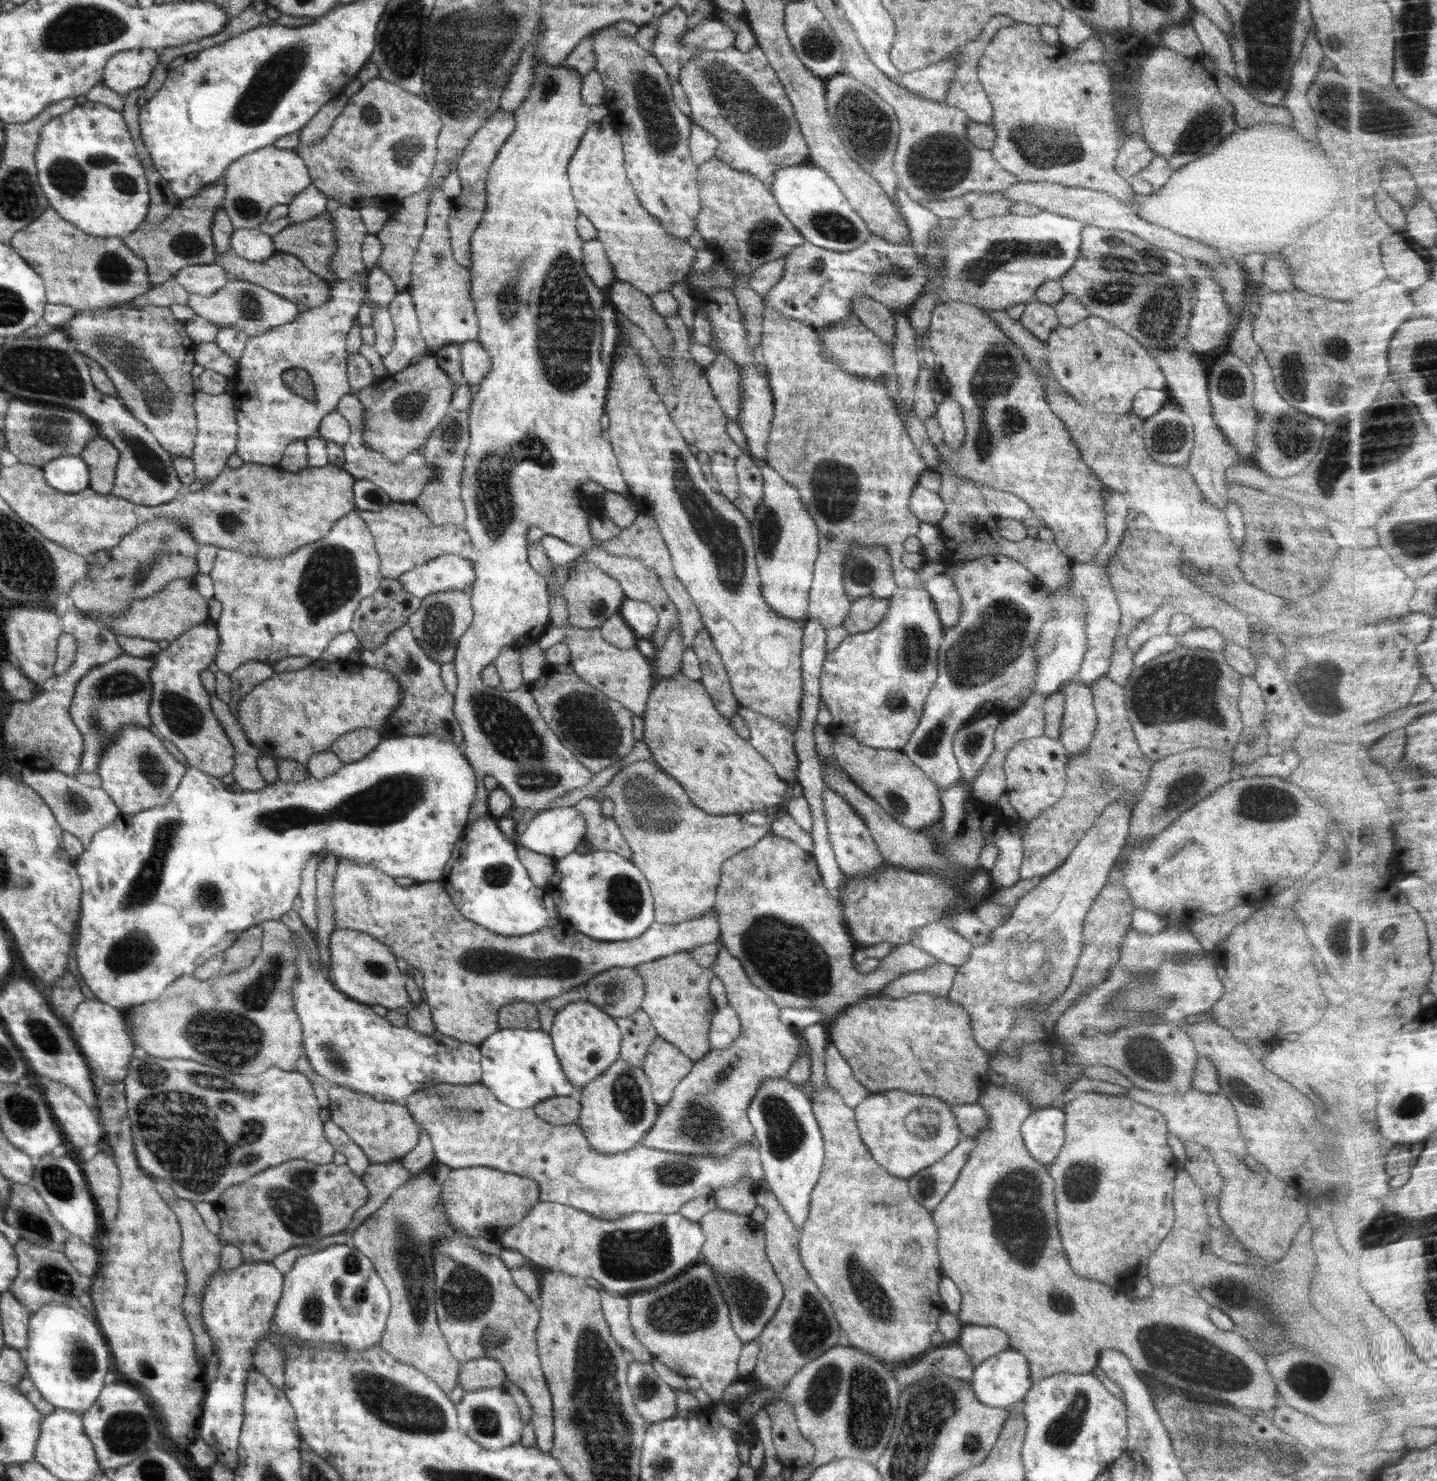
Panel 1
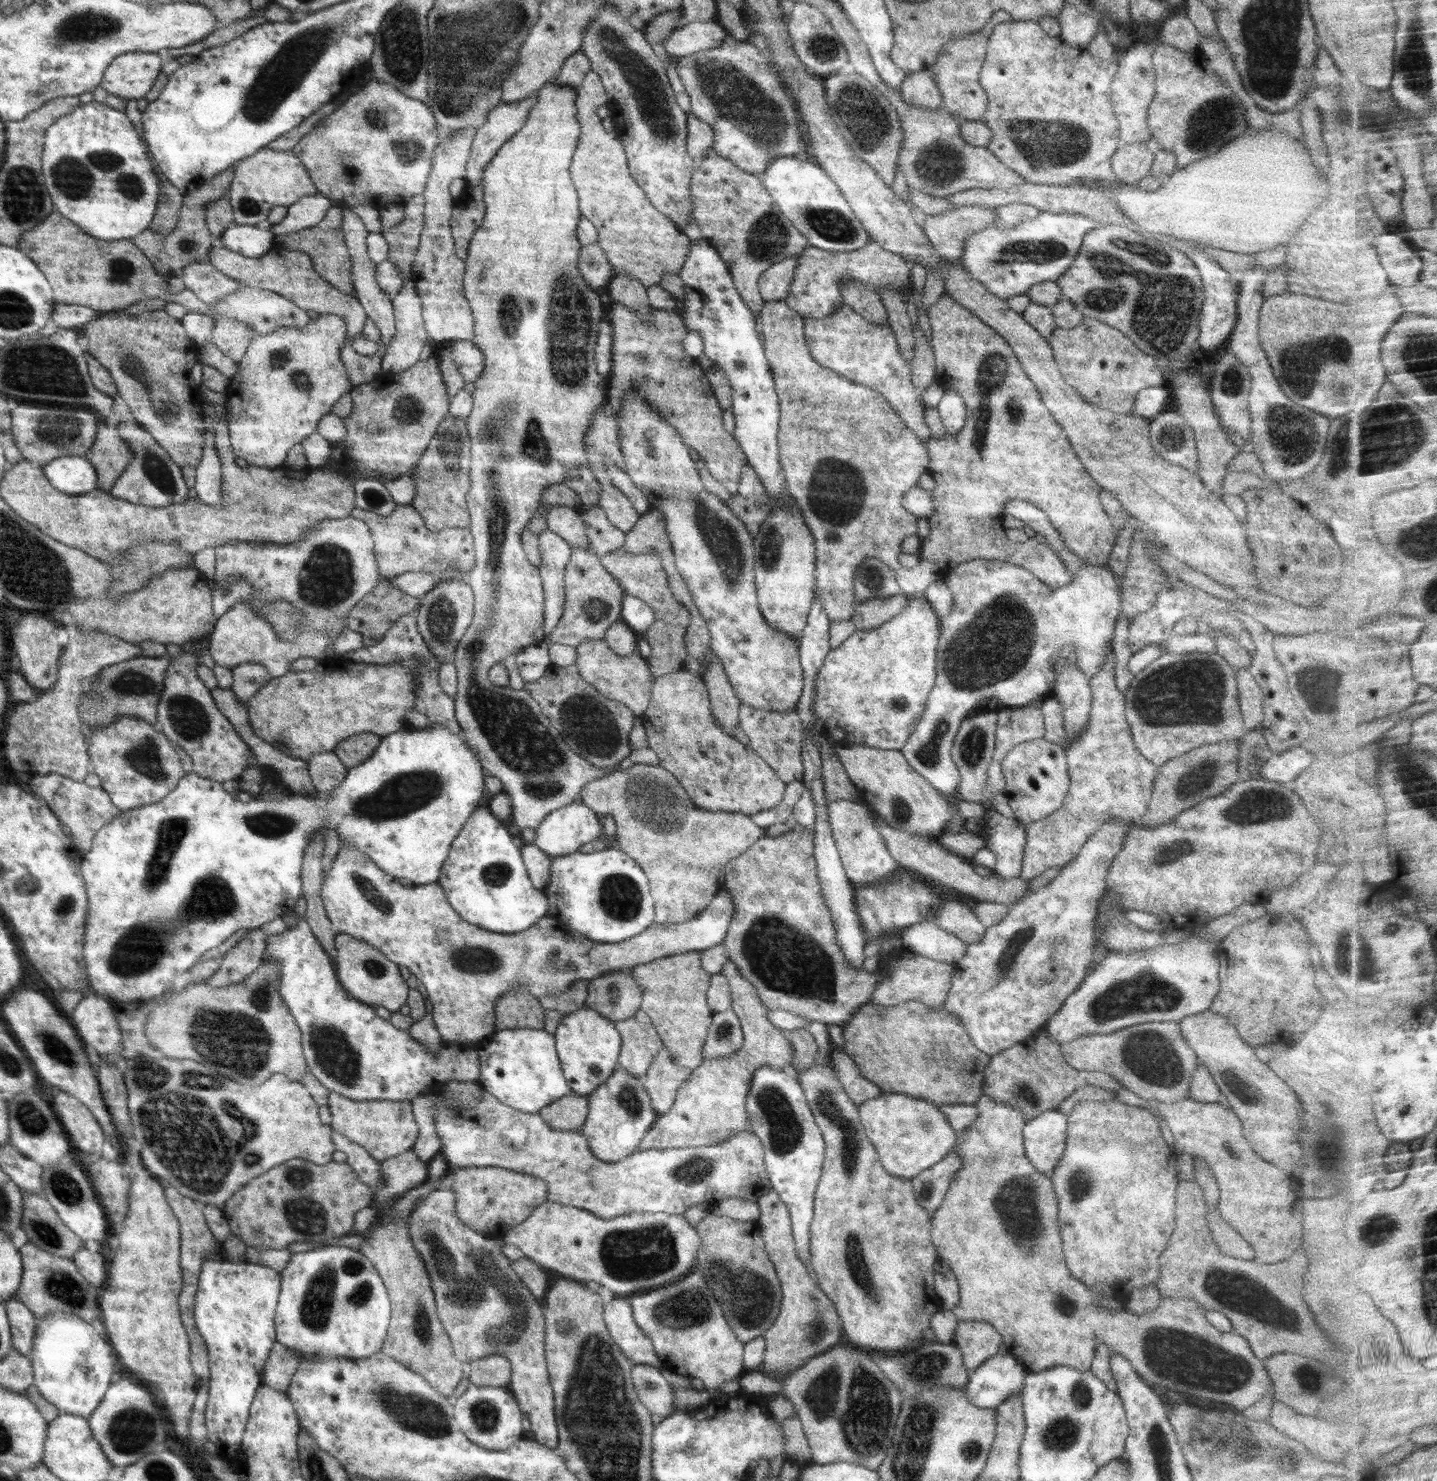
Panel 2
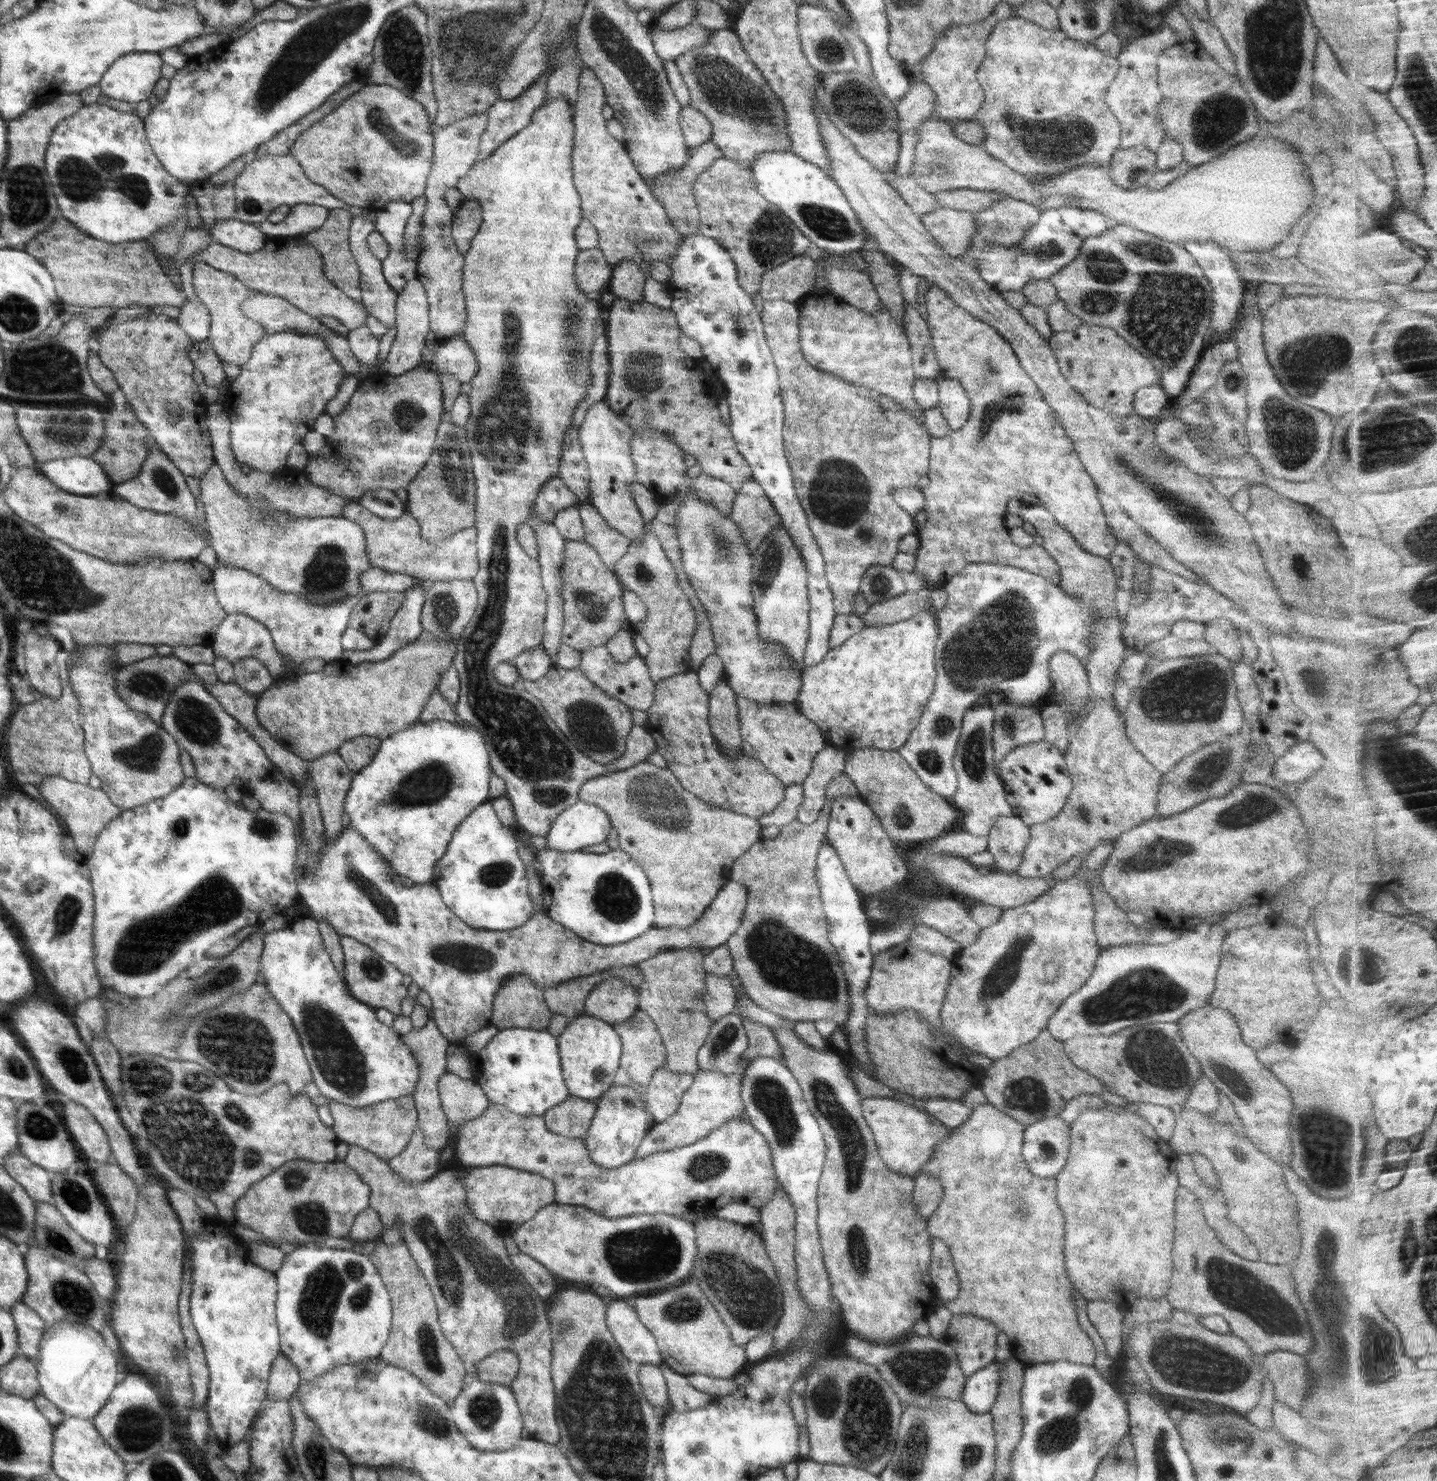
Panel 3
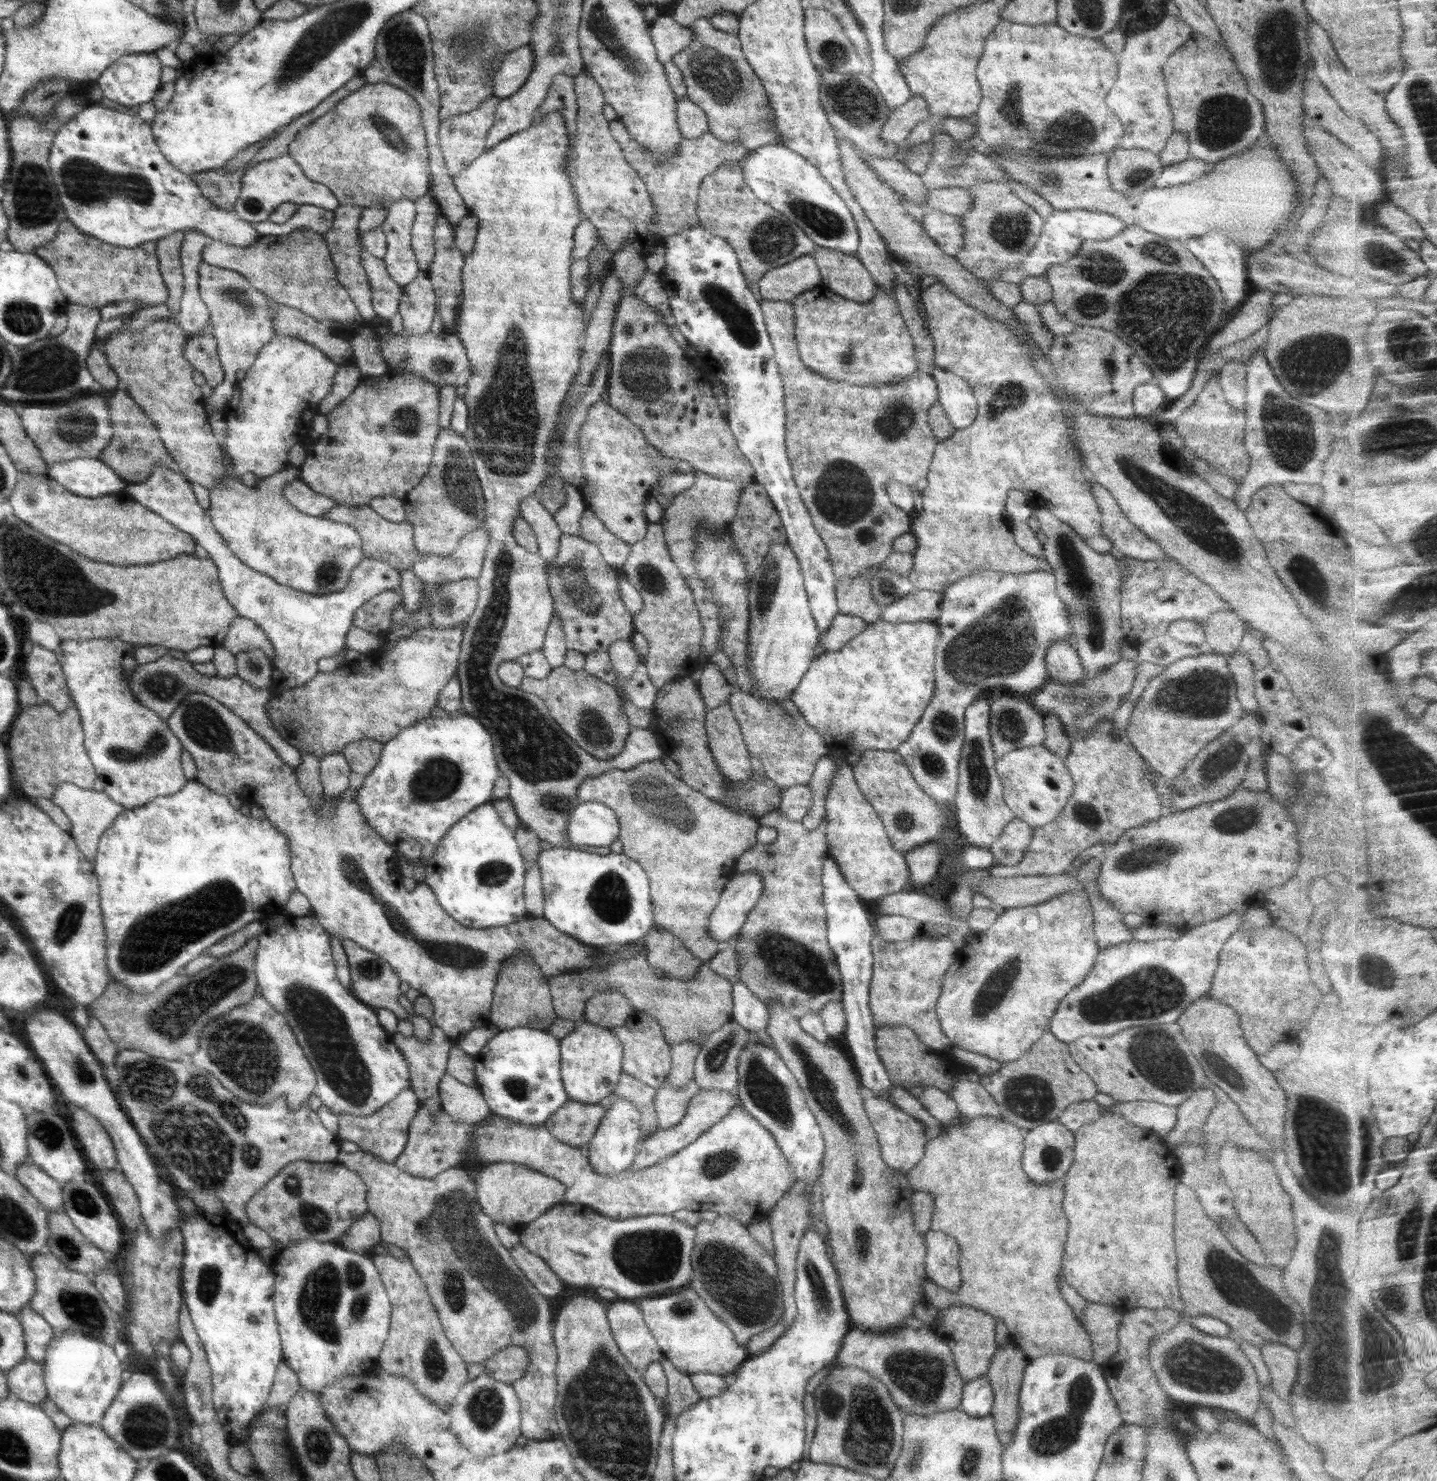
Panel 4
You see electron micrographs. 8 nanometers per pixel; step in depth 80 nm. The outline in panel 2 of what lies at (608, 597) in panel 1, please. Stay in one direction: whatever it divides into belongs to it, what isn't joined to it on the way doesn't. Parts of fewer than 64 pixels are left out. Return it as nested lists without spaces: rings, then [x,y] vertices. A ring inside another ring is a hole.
[[[571,547],[571,557],[565,568],[565,603],[560,623],[546,636],[548,645],[580,646],[585,640],[603,640],[612,623],[621,619],[625,590],[602,566],[591,550]]]

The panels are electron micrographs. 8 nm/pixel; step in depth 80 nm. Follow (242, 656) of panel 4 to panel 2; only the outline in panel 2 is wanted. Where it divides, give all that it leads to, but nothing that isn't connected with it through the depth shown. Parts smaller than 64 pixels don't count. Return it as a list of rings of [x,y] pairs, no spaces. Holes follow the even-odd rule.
[[[251,662],[239,664],[231,671],[233,683],[230,689],[243,703],[250,700],[272,677],[264,665]]]

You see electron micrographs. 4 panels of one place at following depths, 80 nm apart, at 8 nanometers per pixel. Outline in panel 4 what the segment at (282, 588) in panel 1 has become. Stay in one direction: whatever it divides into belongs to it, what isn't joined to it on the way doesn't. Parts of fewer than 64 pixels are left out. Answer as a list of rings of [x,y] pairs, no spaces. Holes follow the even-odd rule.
[[[285,466],[270,476],[259,479],[257,487],[248,488],[242,481],[225,475],[218,485],[210,489],[208,516],[225,545],[246,566],[265,574],[278,584],[315,595],[340,592],[347,586],[352,569],[364,558],[359,532],[349,524],[327,518],[310,516],[289,505],[282,495],[288,483],[300,477],[299,467]],[[246,617],[235,618],[231,622],[220,646],[232,654],[260,649],[270,660],[273,659],[275,651],[265,632],[256,625],[256,622]]]

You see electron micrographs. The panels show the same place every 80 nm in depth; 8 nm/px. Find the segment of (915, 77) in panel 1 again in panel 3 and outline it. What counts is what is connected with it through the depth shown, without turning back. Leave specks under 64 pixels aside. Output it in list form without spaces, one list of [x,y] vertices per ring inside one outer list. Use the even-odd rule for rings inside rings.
[[[911,82],[909,91],[895,103],[898,113],[897,128],[902,131],[918,128],[925,120],[936,118],[934,112],[935,94],[925,82]]]

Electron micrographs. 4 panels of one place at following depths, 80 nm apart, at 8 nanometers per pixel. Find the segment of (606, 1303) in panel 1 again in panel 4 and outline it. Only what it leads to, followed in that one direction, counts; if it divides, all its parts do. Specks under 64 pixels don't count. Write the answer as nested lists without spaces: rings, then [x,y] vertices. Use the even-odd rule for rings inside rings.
[[[615,1301],[607,1312],[607,1320],[618,1349],[638,1372],[643,1374],[646,1367],[661,1359],[663,1352],[634,1301]]]

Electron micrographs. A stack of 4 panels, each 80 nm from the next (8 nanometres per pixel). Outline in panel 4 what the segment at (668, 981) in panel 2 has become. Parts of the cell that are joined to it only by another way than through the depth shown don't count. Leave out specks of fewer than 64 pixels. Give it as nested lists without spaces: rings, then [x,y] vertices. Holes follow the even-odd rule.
[[[654,923],[643,936],[646,942],[648,964],[657,975],[670,975],[679,981],[691,979],[705,964],[676,938],[669,930]],[[685,1040],[673,1042],[671,1048],[671,1069],[667,1080],[674,1088],[686,1086],[694,1078],[695,1060],[700,1052],[702,1042]]]

